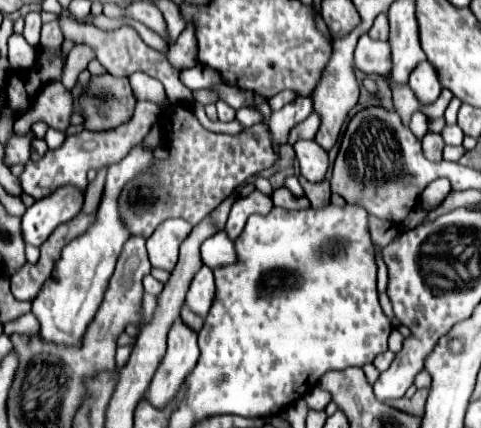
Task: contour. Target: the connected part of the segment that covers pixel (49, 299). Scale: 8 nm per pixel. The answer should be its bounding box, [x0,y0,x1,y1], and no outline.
[31,141,153,347]

